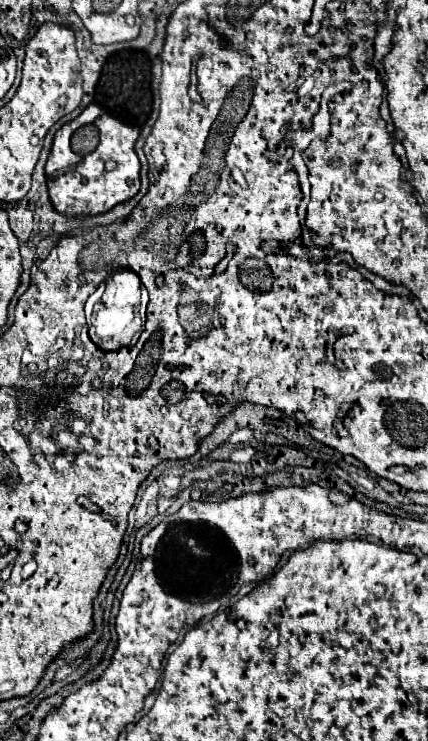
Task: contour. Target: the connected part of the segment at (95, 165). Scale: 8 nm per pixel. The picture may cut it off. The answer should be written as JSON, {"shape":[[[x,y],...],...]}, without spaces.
{"shape":[[[101,110],[101,116],[95,120],[101,134],[99,146],[95,148],[95,152],[81,158],[71,150],[71,136],[79,126],[87,122],[89,122],[89,114],[83,118],[77,116],[57,130],[45,166],[49,178],[47,186],[49,186],[51,202],[59,212],[69,216],[107,212],[115,204],[121,204],[139,192],[141,164],[135,154],[135,142],[141,134],[141,126],[129,126],[129,122],[121,122],[119,118],[113,118],[113,114],[105,114],[105,110]]]}

